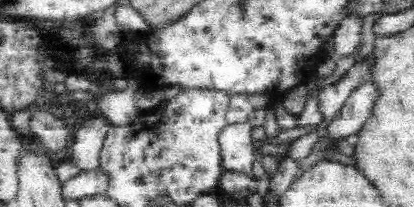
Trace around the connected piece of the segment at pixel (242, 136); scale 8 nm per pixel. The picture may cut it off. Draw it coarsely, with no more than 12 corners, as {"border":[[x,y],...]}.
{"border":[[250,123],[220,132],[223,169],[253,173]]}

